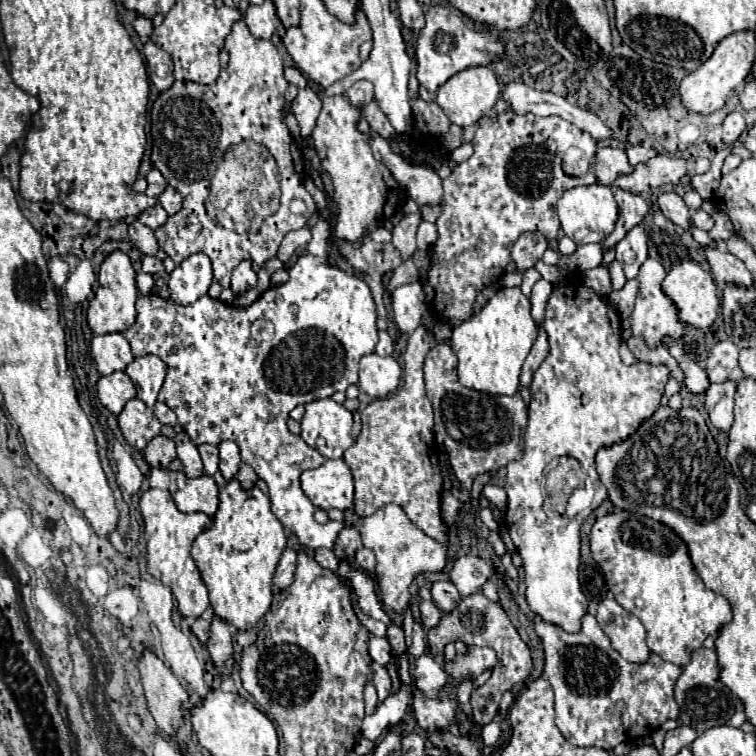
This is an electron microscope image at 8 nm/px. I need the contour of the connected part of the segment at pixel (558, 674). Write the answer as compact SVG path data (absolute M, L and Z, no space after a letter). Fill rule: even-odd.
M591 614L583 616L581 630L575 634L569 634L563 628L541 620L539 616L533 618L533 628L537 636L541 638L543 650L545 650L543 676L547 676L547 680L551 682L555 690L557 726L567 738L567 742L571 742L573 746L595 746L595 748L603 748L611 752L617 744L623 744L623 742L631 744L639 738L651 736L655 730L661 728L665 720L677 718L679 708L675 706L675 700L673 700L673 688L675 688L675 680L681 674L679 666L661 660L657 654L651 654L649 662L645 664L631 664L623 660L619 652L615 652L609 646L609 638L603 634L595 616Z

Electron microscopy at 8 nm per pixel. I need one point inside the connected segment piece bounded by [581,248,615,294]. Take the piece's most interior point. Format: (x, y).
(597, 278)

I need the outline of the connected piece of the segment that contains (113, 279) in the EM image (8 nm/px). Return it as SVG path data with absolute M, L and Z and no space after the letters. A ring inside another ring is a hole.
M117 250L105 258L99 270L99 288L95 292L95 298L89 302L87 308L87 322L89 328L95 334L111 334L111 332L127 332L135 324L135 300L139 296L137 282L135 282L135 270L131 266L131 260L125 252Z

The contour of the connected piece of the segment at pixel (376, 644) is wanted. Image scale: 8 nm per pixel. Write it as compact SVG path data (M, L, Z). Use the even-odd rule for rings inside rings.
M369 634L369 654L379 664L387 664L387 662L397 660L397 654L391 650L389 642L385 638L373 636L373 634Z

